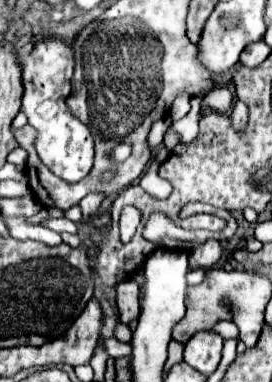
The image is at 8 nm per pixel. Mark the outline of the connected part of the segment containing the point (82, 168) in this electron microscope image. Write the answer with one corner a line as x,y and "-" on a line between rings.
49,36
37,40
29,56
19,56
21,80
23,80
23,98
21,112
27,116
29,124
37,130
35,148
39,158
51,172
65,182
83,180
93,166
93,136
85,124
81,124
71,110
67,108
67,94
71,94
71,76
75,58
71,46
59,36

